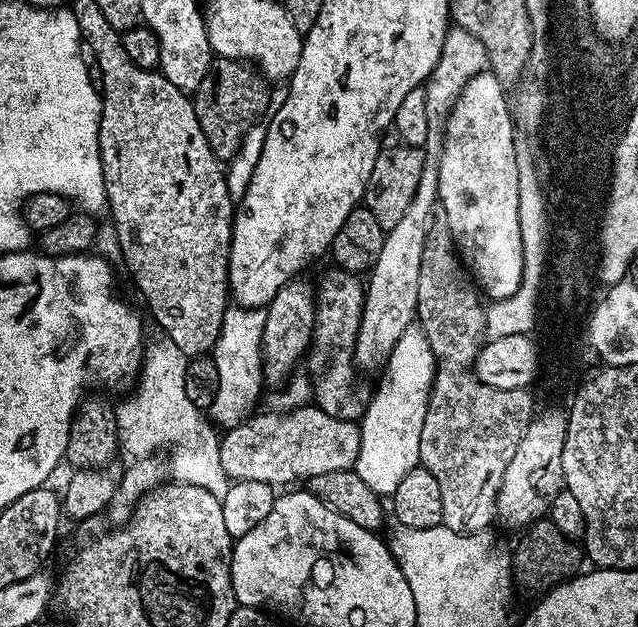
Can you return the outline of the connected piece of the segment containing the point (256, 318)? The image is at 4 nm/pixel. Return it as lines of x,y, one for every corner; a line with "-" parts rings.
231,305
223,314
222,330
210,356
218,369
218,391
206,414
190,398
186,398
186,366
189,357
174,346
174,340
161,328
153,327
144,346
144,363
135,381
136,393
129,400
115,405
120,448
137,458
159,453
159,448
169,448
172,457
167,457
167,467
175,483
202,486
210,494
224,497
229,486
226,470
222,470
220,436
208,428
211,420
222,430
240,425
253,411
263,379
263,356
261,354
262,330
265,329
266,310
241,308

